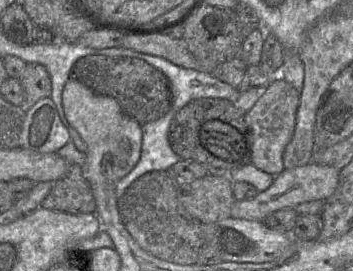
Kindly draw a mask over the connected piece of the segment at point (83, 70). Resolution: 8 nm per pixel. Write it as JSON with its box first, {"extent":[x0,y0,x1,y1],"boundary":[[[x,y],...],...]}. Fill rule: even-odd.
{"extent":[70,55,174,126],"boundary":[[[88,55],[78,59],[70,70],[73,79],[93,92],[115,98],[124,112],[141,126],[163,118],[174,107],[174,86],[158,68],[135,57]]]}

